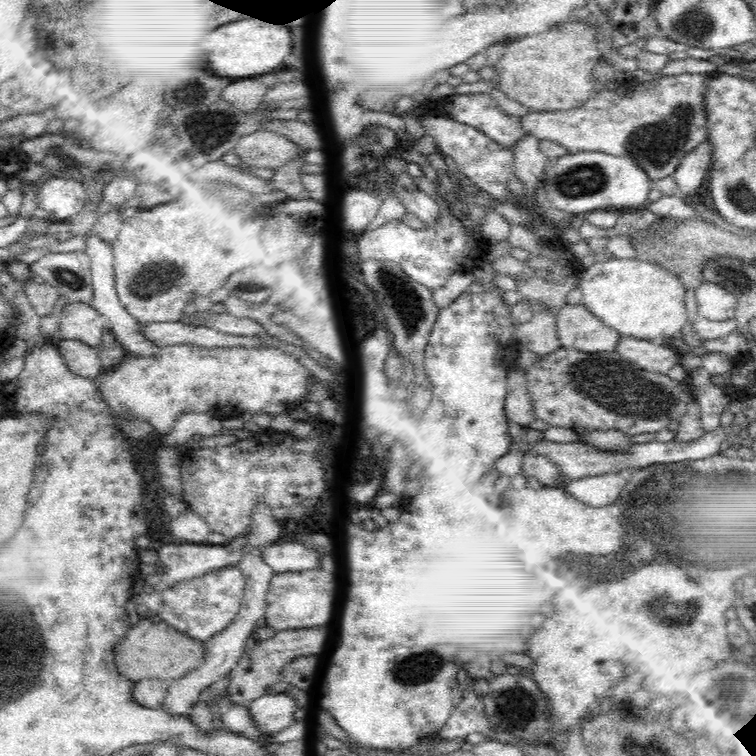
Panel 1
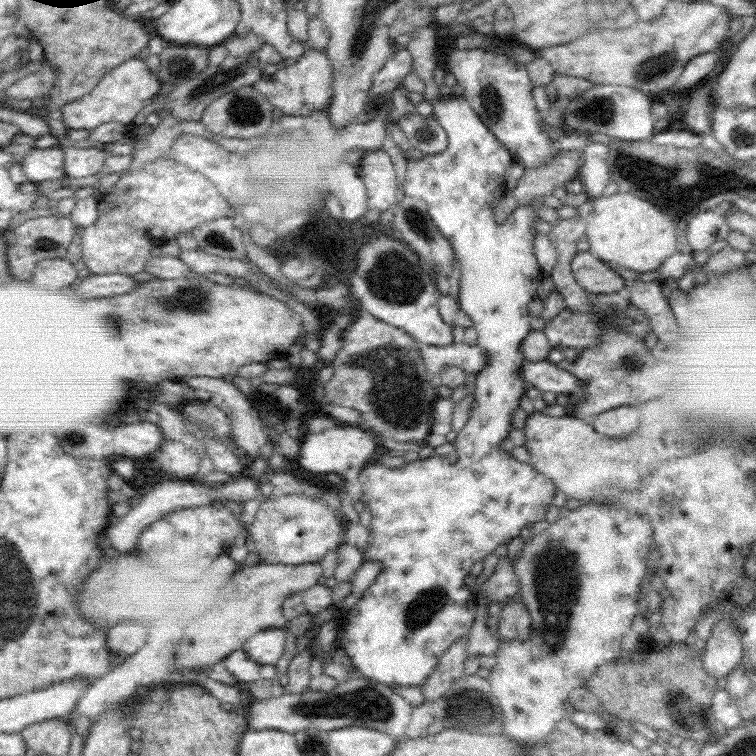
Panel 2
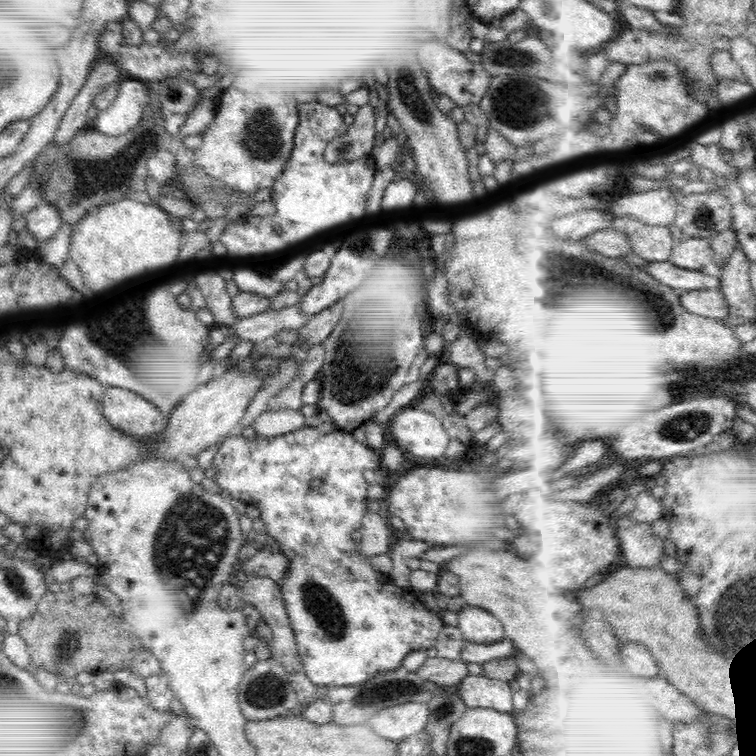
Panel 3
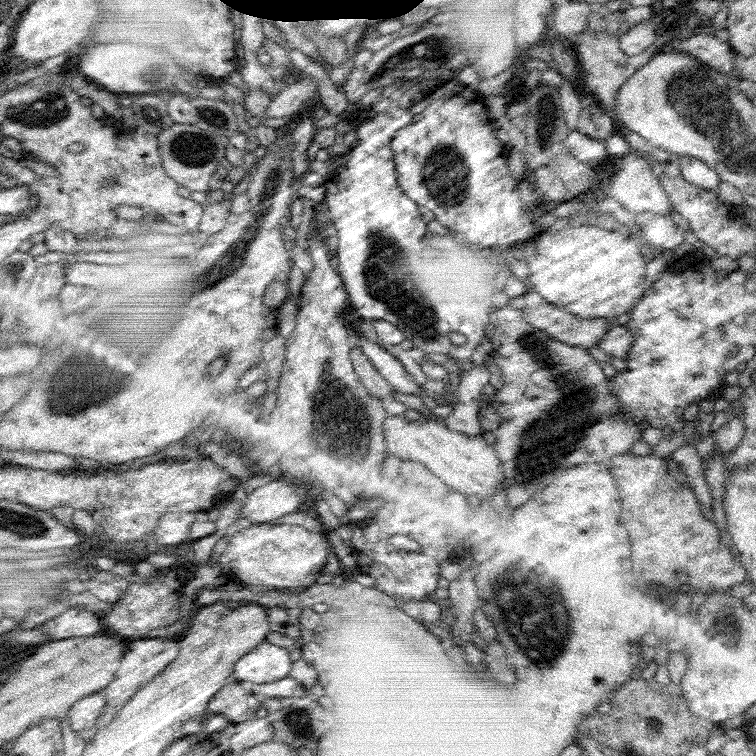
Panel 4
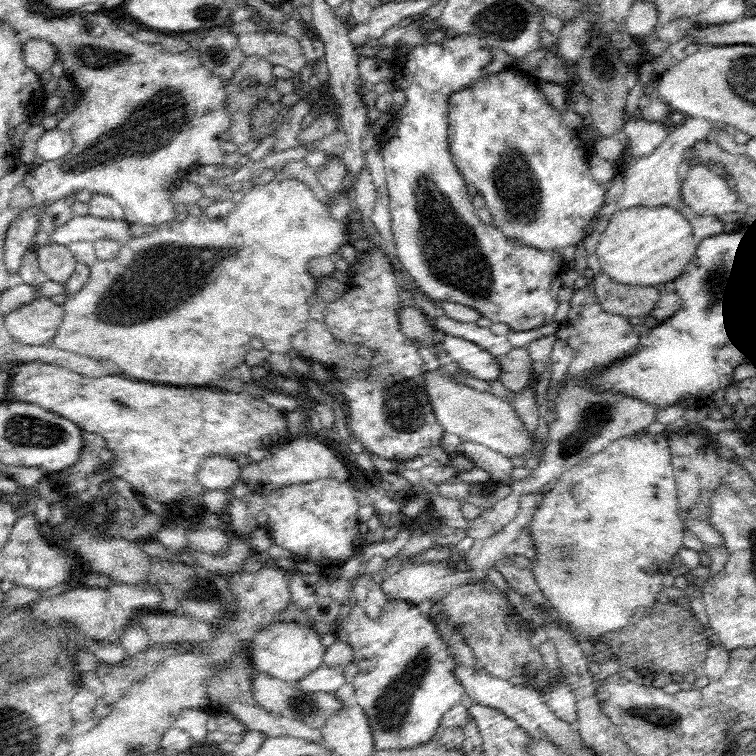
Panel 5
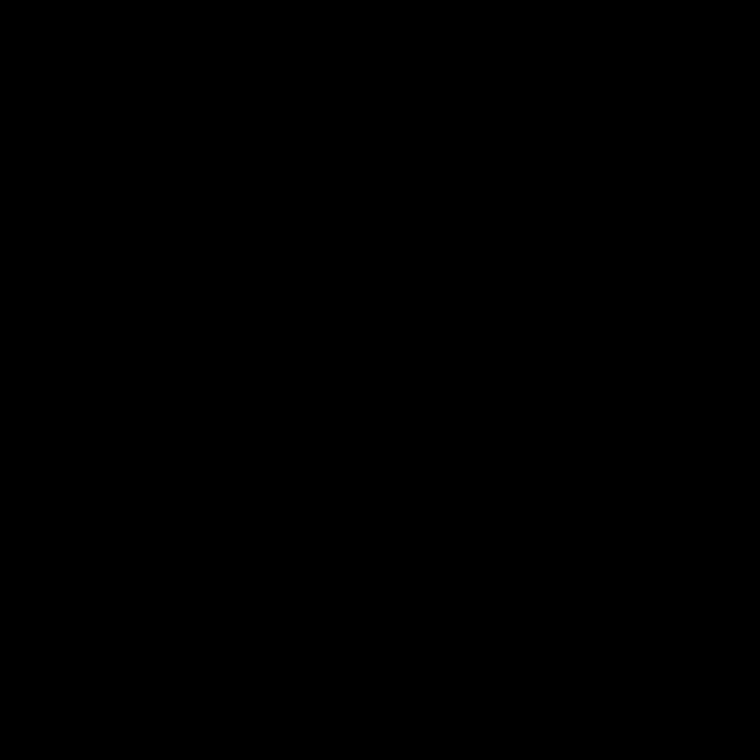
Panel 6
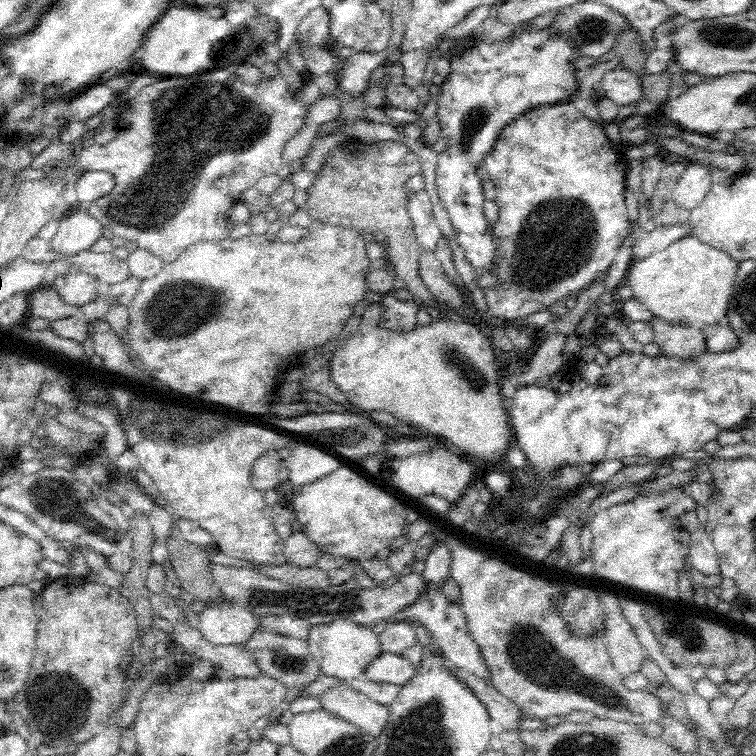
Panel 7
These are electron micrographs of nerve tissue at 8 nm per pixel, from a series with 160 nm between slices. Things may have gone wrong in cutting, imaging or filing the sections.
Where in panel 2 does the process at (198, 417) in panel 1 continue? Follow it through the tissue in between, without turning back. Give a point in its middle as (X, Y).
(250, 437)

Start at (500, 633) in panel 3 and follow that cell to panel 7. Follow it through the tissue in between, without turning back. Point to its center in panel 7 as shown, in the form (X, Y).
(343, 649)

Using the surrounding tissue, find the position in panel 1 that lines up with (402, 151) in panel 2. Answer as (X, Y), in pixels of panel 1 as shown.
(377, 206)

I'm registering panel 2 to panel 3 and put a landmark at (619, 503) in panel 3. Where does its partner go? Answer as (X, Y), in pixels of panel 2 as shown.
(136, 505)

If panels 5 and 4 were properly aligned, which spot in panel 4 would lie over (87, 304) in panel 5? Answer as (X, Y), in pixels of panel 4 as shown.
(54, 371)

